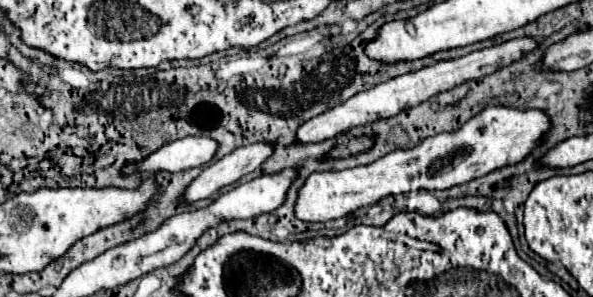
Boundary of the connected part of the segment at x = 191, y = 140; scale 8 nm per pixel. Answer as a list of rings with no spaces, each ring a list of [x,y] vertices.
[[[183,137],[175,143],[167,143],[149,157],[145,157],[141,163],[127,165],[123,171],[143,171],[147,175],[153,175],[155,171],[185,171],[191,167],[201,167],[207,165],[215,153],[217,153],[217,143],[211,137]]]

